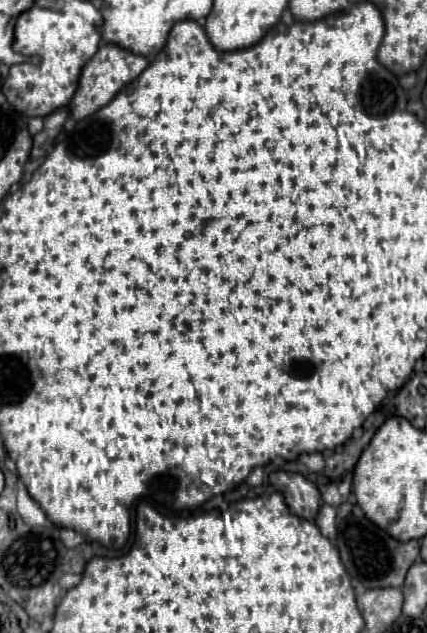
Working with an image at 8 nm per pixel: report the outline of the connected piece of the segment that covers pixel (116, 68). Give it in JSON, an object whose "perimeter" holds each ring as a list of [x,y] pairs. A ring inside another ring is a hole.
{"perimeter":[[[103,44],[97,54],[83,66],[81,70],[81,80],[79,80],[79,88],[77,88],[77,94],[73,96],[71,104],[69,104],[69,110],[71,110],[71,118],[75,120],[83,120],[87,116],[91,116],[93,112],[97,112],[99,108],[103,108],[105,104],[109,104],[115,94],[125,86],[129,84],[131,80],[135,80],[145,68],[147,68],[147,58],[145,56],[137,56],[129,50],[123,50],[115,44]]]}

